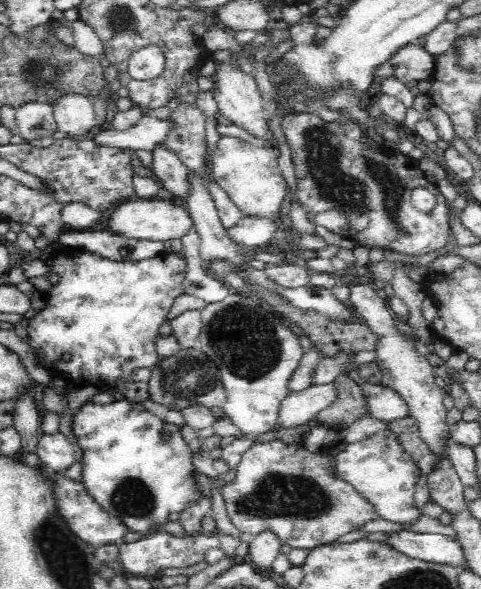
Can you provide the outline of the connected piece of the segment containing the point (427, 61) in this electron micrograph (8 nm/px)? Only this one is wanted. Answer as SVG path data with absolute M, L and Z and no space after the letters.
M406 46L390 60L393 76L405 84L410 80L427 80L435 71L435 57L430 56L421 46Z

